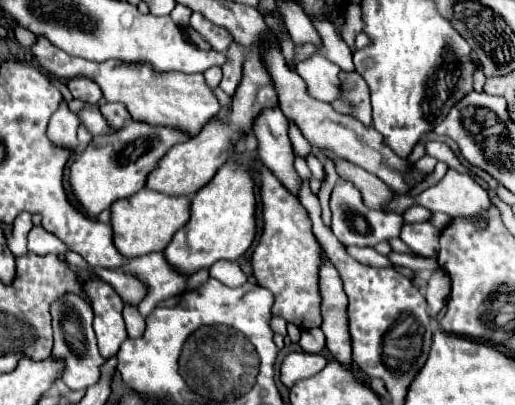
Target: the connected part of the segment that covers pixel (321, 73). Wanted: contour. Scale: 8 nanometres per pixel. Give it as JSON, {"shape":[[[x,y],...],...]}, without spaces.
{"shape":[[[323,53],[313,55],[307,61],[301,61],[295,69],[299,77],[307,83],[307,91],[313,99],[333,103],[339,101],[341,87],[339,87],[339,67],[325,59]]]}

